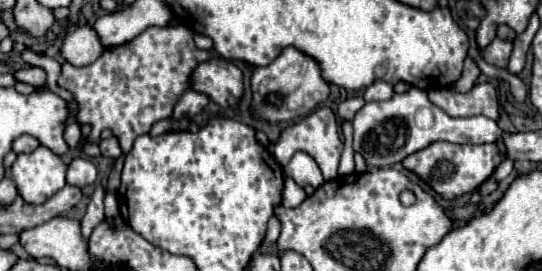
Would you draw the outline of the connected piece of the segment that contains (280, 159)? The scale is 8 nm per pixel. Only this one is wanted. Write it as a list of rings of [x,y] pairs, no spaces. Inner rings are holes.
[[[319,107],[313,113],[309,113],[307,117],[303,117],[299,123],[283,129],[283,133],[279,135],[277,143],[273,143],[269,147],[269,151],[273,153],[275,161],[279,165],[287,165],[291,161],[291,157],[299,151],[311,155],[315,159],[315,163],[319,165],[325,181],[335,179],[337,177],[337,165],[341,159],[341,151],[343,151],[343,141],[339,137],[339,127],[337,127],[337,115],[329,109],[329,107]]]

